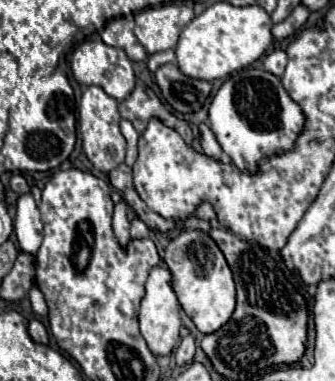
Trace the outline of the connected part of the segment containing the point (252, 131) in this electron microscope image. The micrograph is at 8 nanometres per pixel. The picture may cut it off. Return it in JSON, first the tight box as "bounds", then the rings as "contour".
{"bounds":[209,67,305,171],"contour":[[[247,67],[231,73],[213,97],[209,125],[225,155],[241,171],[257,171],[257,163],[261,163],[265,155],[277,155],[277,151],[291,151],[295,147],[297,135],[301,135],[301,127],[305,127],[305,115],[301,115],[301,107],[289,99],[279,77],[269,75],[265,69]]]}

